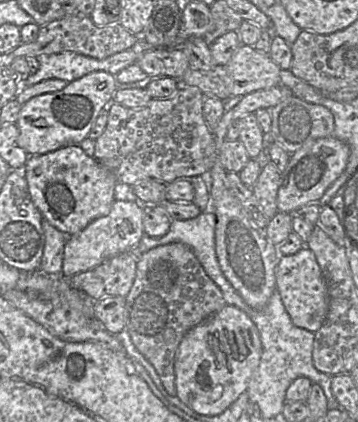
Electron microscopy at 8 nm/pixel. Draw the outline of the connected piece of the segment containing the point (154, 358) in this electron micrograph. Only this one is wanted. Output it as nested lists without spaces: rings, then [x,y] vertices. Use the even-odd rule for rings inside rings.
[[[180,242],[160,245],[138,260],[133,285],[125,297],[125,329],[136,349],[152,364],[164,390],[176,397],[175,358],[181,340],[193,327],[226,305],[218,285],[206,274],[191,249]]]

